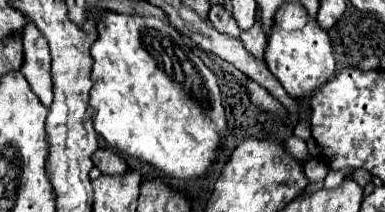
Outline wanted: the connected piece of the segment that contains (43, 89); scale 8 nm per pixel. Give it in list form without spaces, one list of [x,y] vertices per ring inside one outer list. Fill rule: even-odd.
[[[27,18],[27,24],[21,32],[23,38],[23,66],[21,72],[27,78],[33,92],[39,96],[43,106],[51,106],[51,56],[49,46],[37,26]]]

